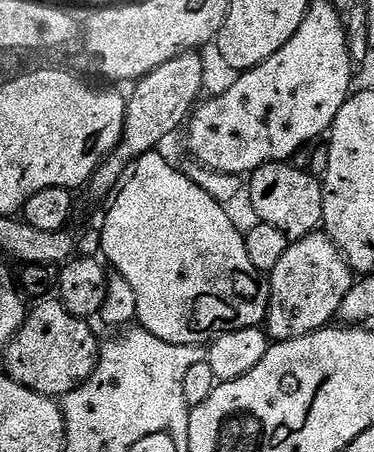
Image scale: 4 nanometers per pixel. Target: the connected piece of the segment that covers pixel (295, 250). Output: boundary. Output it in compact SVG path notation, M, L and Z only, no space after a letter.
M313 233L289 242L286 253L282 253L282 261L274 265L266 283L269 340L297 339L329 326L339 316L342 301L346 293L350 293L353 282L352 268L327 235Z

